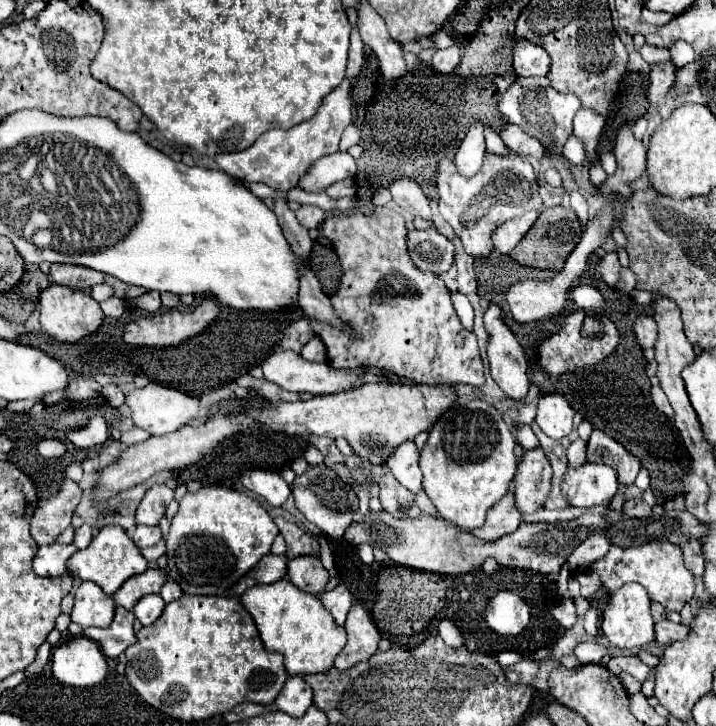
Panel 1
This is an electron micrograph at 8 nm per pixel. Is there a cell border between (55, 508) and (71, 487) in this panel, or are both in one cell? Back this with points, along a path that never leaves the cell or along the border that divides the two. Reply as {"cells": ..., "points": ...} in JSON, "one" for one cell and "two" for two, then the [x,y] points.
{"cells":"one","points":[[64,498]]}

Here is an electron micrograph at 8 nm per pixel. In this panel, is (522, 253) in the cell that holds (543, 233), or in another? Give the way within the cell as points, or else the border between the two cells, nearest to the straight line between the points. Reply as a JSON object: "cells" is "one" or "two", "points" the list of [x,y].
{"cells":"one","points":[[534,241]]}

